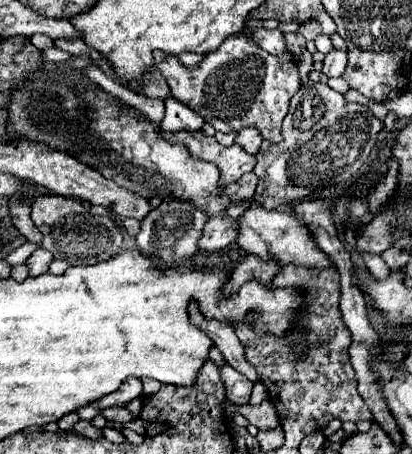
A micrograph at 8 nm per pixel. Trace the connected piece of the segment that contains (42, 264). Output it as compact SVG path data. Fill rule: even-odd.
M37 249L37 251L27 259L29 273L31 273L33 277L47 273L47 271L49 271L51 261L53 261L53 255L51 255L49 251L45 251L45 249Z

